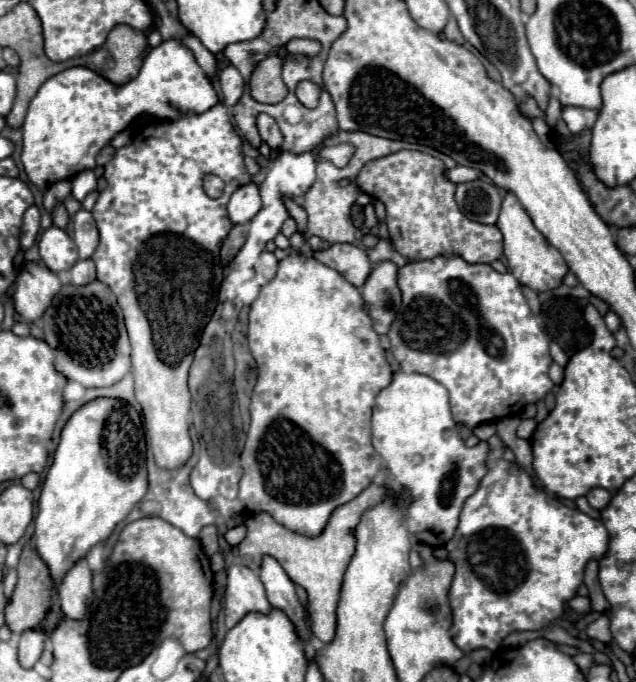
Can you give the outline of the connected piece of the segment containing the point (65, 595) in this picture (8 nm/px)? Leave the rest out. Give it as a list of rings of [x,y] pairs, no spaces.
[[[80,558],[80,562],[76,562],[68,574],[64,574],[58,586],[58,596],[66,618],[78,620],[86,614],[92,600],[92,570],[88,568],[86,558]]]

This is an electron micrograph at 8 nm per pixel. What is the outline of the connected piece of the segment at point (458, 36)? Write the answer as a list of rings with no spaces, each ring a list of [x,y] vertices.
[[[450,18],[450,20],[448,20],[448,24],[446,24],[446,28],[444,28],[444,36],[446,36],[450,42],[464,44],[464,36],[462,36],[462,32],[458,30],[458,24],[456,24],[456,20],[454,20],[454,18]]]

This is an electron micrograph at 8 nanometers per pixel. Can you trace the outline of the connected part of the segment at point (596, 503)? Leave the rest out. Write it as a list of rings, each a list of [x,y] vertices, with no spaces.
[[[594,488],[594,490],[590,490],[590,492],[586,494],[586,498],[588,498],[588,502],[590,502],[592,508],[602,510],[604,506],[608,506],[608,502],[610,502],[612,496],[610,496],[610,492],[604,490],[604,488]]]

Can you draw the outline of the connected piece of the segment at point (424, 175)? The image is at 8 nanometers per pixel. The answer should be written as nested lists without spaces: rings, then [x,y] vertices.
[[[398,150],[384,158],[370,160],[356,176],[360,192],[372,194],[372,198],[386,206],[386,226],[392,246],[408,260],[428,260],[438,254],[462,256],[466,262],[490,264],[502,258],[502,234],[498,226],[484,226],[464,218],[456,206],[456,184],[446,180],[446,168],[442,160],[418,152]]]

